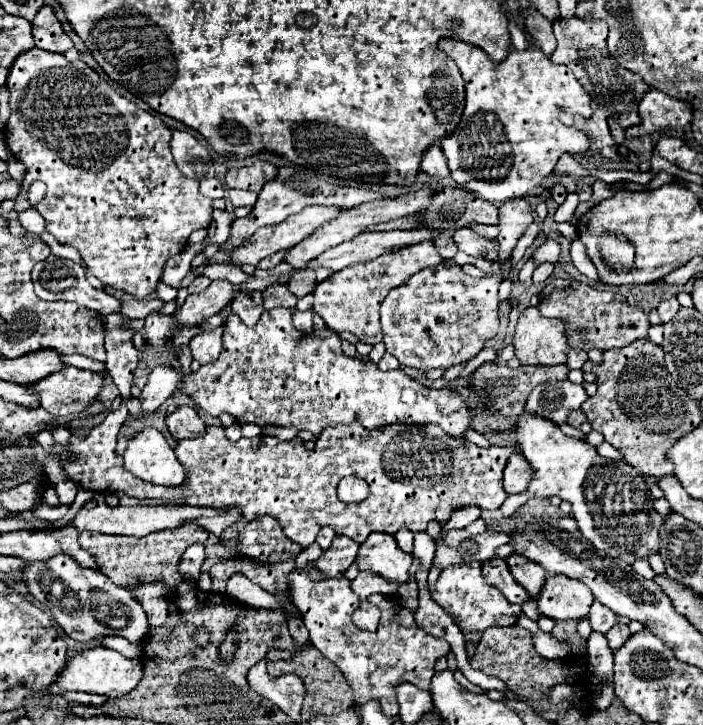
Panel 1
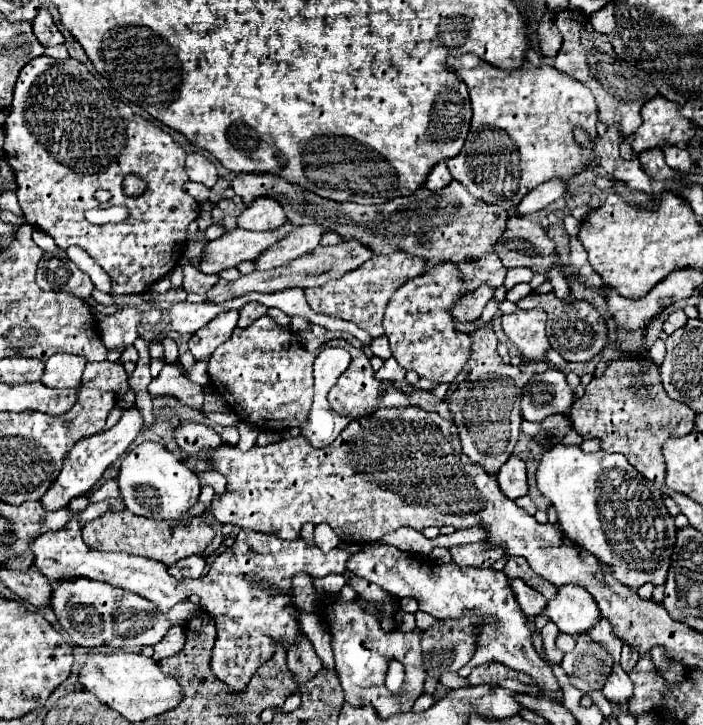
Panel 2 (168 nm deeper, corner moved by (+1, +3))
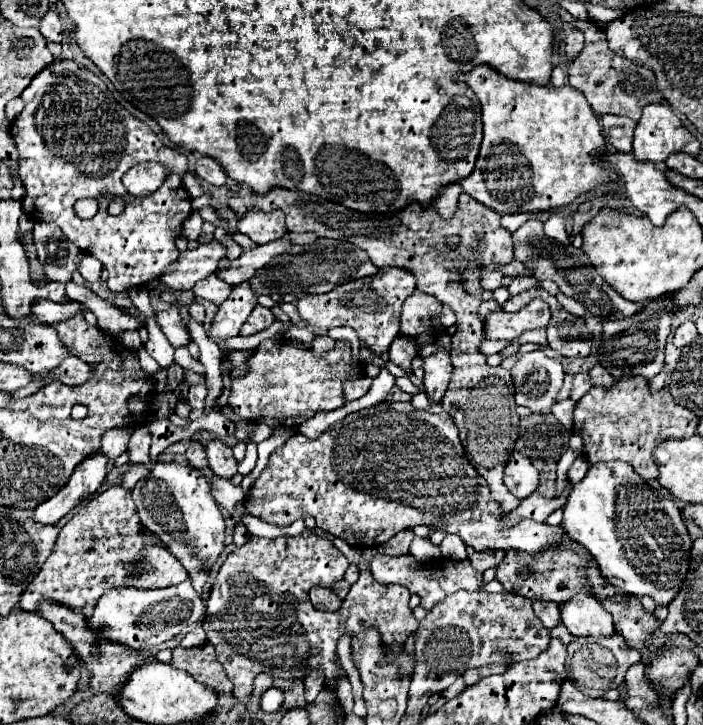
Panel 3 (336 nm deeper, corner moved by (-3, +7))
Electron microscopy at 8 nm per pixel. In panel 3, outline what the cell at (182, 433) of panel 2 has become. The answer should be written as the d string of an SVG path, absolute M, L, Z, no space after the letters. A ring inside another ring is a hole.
M220 440L216 442L208 442L206 446L208 452L208 466L212 468L212 472L224 480L230 480L238 470L238 462L232 456L232 448L228 448L226 444L222 444Z

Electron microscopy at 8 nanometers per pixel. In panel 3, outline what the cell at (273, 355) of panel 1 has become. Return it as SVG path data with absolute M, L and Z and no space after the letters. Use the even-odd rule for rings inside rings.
M268 338L246 364L250 366L250 372L244 378L232 380L228 406L242 420L262 422L272 428L278 424L294 428L320 410L330 412L342 408L346 404L342 384L362 376L360 368L350 370L350 356L340 354L340 342L324 358L316 358L312 350L296 348L282 338Z

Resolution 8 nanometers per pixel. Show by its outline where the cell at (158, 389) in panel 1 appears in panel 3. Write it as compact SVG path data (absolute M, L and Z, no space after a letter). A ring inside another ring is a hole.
M102 452L84 460L60 492L34 510L32 520L38 524L58 524L74 506L78 506L84 498L102 486L106 478L106 464L108 458Z

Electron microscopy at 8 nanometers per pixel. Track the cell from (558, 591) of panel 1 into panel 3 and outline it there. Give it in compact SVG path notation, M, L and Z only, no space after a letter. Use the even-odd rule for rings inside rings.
M580 592L562 606L562 624L572 636L612 636L614 624L602 604Z

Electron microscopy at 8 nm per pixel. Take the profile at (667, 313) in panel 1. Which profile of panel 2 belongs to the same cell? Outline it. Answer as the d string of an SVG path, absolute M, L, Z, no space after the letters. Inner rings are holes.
M674 310L668 318L666 318L666 322L664 322L664 330L666 330L666 334L672 334L680 324L684 326L686 324L686 314L682 312L682 310Z

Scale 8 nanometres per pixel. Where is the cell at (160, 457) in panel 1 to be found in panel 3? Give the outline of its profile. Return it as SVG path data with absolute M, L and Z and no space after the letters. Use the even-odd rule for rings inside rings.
M156 462L150 480L140 480L132 490L132 498L142 526L160 536L168 550L182 562L194 590L200 594L212 566L224 550L224 518L202 472L184 464Z

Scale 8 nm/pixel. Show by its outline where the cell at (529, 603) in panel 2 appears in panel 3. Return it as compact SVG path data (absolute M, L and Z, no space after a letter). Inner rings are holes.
M534 600L534 612L544 622L546 628L554 628L560 624L560 608L554 602L540 602Z

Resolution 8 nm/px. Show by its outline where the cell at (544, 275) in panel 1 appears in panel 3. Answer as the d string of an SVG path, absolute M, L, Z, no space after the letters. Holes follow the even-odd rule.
M516 274L512 280L512 283L508 287L508 290L513 296L527 290L528 288L539 285L539 281L534 276L524 277Z

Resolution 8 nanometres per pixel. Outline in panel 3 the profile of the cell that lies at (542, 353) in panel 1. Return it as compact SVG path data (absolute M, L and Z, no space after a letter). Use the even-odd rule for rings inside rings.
M532 300L520 312L508 314L500 308L484 318L484 332L488 340L516 340L522 332L546 328L550 322L550 308L544 300Z

